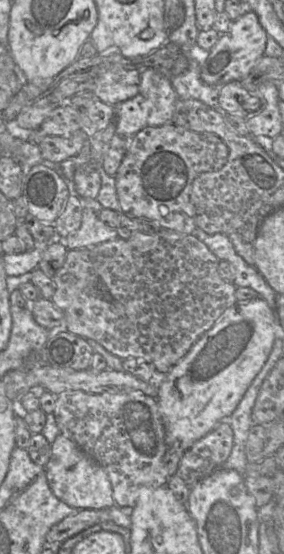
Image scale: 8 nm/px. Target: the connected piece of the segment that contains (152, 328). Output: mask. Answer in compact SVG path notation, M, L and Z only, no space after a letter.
M164 229L152 235L136 232L129 239L117 238L82 249L68 250L63 266L52 278L56 290L51 301L63 311L65 315L64 327L68 332L98 342L110 353L121 359L134 357L146 360L155 367L159 373L159 379L161 379L187 354L202 334L213 326L220 315L237 302L235 298L236 286L221 278L218 273L218 263L218 258L193 234L178 234Z

